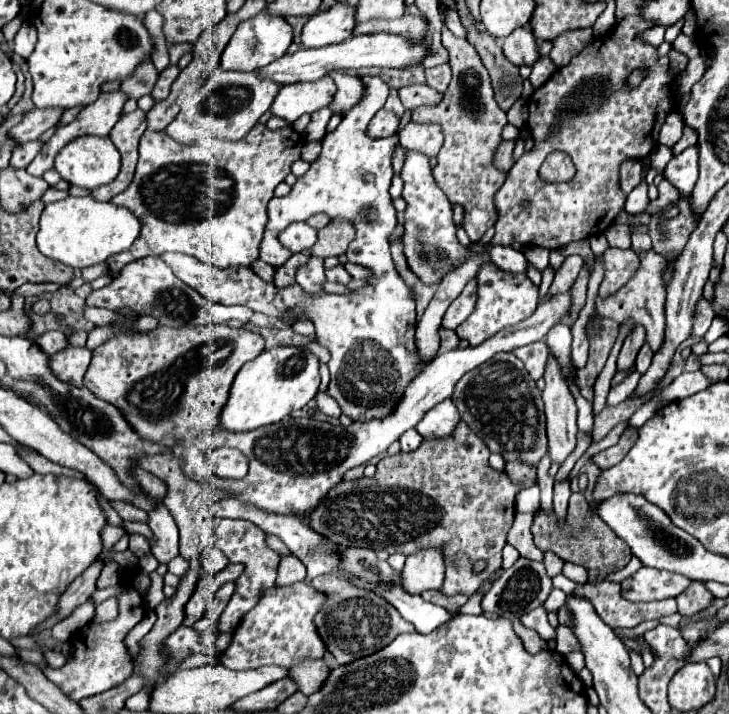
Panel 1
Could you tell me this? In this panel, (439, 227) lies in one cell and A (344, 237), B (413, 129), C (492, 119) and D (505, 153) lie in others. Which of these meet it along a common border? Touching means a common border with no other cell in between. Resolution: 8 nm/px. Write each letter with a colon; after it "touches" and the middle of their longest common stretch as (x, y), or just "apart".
A: apart
B: touches (421, 153)
C: touches (438, 185)
D: apart

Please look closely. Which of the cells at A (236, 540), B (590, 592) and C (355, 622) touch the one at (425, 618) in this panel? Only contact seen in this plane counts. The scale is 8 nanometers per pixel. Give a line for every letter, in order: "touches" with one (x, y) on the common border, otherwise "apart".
A: apart
B: apart
C: touches (397, 610)

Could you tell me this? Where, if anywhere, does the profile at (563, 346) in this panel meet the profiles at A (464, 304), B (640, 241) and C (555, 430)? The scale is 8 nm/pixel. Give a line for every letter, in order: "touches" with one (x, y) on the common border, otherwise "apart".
A: apart
B: apart
C: touches (558, 370)

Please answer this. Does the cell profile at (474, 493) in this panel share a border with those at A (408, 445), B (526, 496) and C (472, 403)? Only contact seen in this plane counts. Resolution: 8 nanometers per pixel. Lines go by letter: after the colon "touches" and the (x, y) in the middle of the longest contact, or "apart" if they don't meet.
A: touches (414, 450)
B: touches (515, 499)
C: touches (476, 435)

